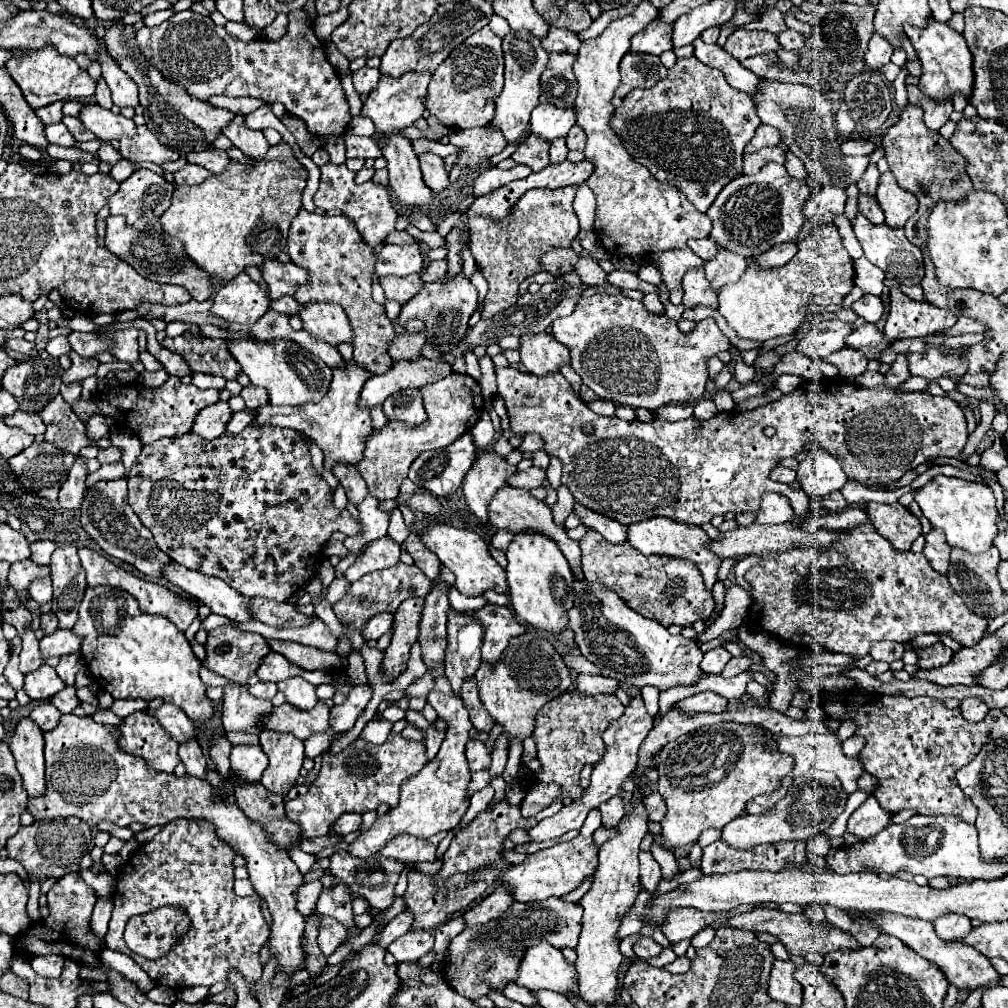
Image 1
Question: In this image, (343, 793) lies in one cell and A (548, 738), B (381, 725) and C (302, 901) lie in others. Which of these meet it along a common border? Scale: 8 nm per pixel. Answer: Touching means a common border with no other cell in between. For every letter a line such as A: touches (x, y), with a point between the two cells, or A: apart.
A: apart
B: touches (373, 743)
C: apart

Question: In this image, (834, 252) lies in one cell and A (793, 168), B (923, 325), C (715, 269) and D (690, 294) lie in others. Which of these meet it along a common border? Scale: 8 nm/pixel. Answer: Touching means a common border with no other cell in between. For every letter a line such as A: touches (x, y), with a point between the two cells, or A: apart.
A: apart
B: apart
C: touches (737, 279)
D: touches (717, 300)

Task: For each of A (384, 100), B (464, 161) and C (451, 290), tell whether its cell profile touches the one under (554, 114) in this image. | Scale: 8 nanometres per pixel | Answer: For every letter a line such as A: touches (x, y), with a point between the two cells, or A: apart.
A: apart
B: apart
C: apart

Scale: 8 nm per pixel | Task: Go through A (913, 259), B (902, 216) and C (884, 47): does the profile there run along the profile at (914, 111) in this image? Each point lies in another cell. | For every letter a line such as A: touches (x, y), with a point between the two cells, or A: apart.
A: touches (909, 240)
B: touches (906, 190)
C: apart

